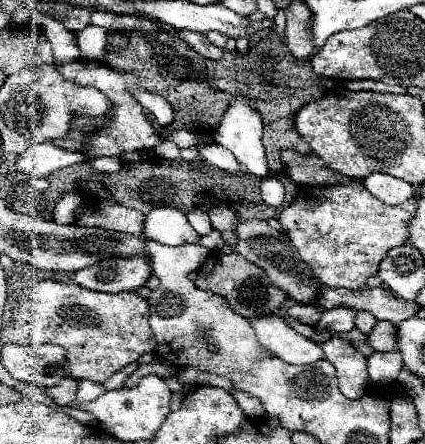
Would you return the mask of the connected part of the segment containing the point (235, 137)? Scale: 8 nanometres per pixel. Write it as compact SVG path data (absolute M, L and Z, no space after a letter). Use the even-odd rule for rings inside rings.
M240 97L240 101L236 101L224 115L224 121L220 123L218 131L214 133L214 141L222 147L226 147L228 151L234 153L234 157L244 167L246 171L258 177L268 175L268 163L266 163L265 149L260 143L263 135L263 123L260 114L254 109L250 109L246 105L248 101L244 97Z

